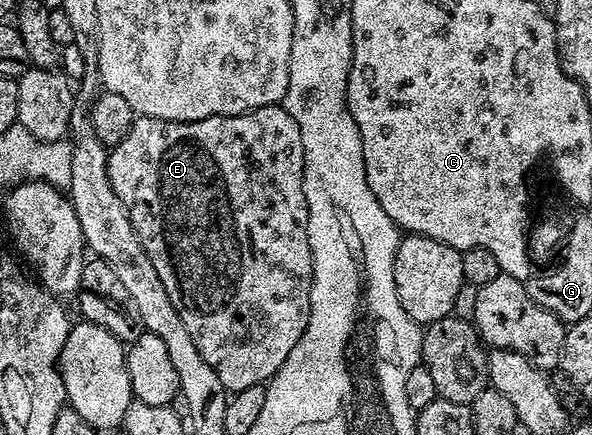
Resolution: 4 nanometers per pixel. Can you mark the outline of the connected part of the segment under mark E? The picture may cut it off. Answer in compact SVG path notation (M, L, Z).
M280 105L254 109L241 115L215 115L185 123L141 115L133 118L130 133L109 150L108 176L114 193L118 193L118 201L122 201L128 210L130 221L142 241L142 249L146 249L150 261L154 261L154 269L158 269L158 277L162 277L162 285L166 285L166 293L170 293L170 301L174 301L178 317L182 317L182 325L186 325L190 337L194 337L194 345L198 345L198 353L206 357L206 365L218 373L218 381L222 381L229 393L267 384L278 369L282 369L282 361L290 357L290 349L298 345L298 337L302 337L310 317L312 250L308 240L302 133L294 117L290 117Z

